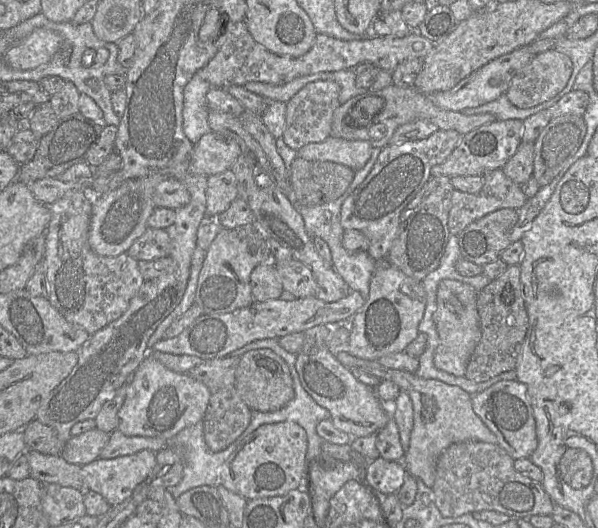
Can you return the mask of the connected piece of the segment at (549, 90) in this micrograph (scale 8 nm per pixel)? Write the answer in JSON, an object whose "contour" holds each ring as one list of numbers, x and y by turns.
{"contour":[[554,48,536,56,512,78,506,91,508,100,517,108,529,109,561,92,573,71,569,56]]}

